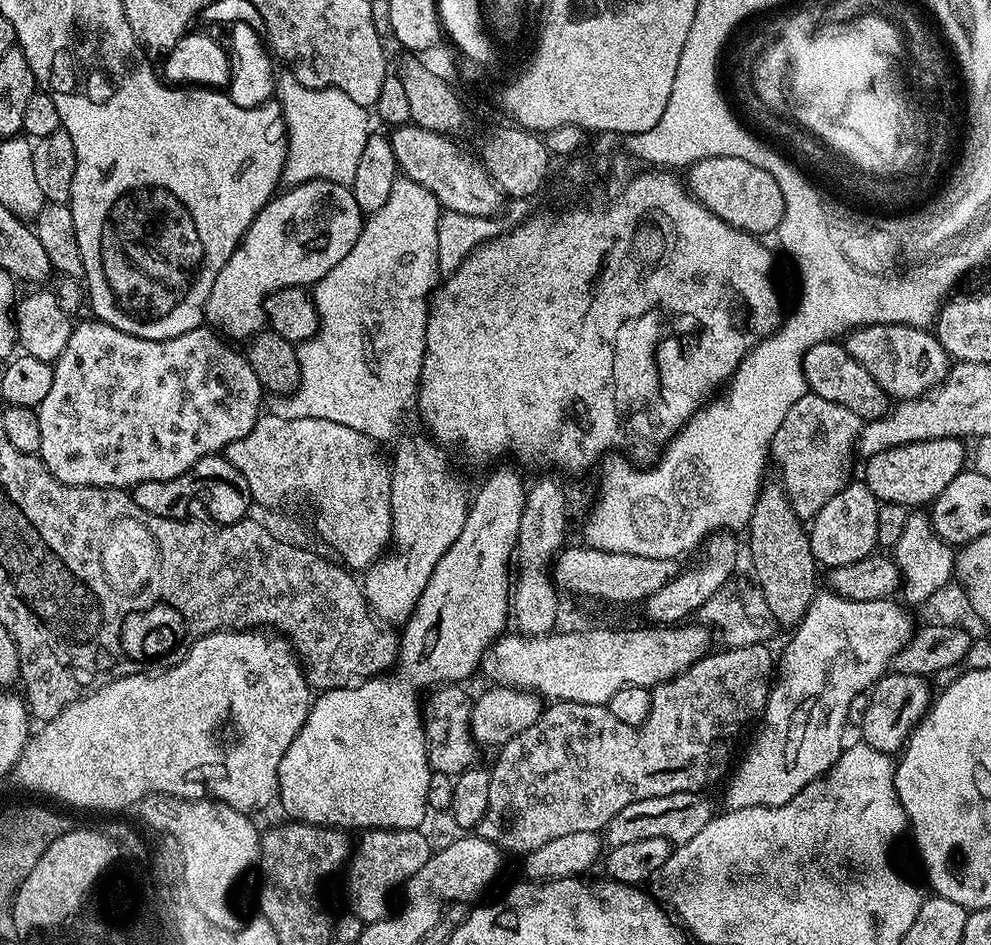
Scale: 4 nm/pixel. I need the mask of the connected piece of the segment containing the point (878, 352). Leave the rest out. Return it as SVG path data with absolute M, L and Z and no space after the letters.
M869 324L852 329L844 338L849 354L879 382L893 399L912 399L936 387L951 368L948 352L927 329L902 324Z

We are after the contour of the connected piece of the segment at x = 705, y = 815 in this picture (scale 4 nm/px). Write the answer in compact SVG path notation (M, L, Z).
M703 791L679 792L642 798L642 802L630 802L630 806L618 810L618 814L614 814L614 818L608 823L607 843L617 848L626 842L642 842L642 838L666 838L673 846L690 842L690 838L694 838L694 834L698 834L698 830L702 830L706 822L714 819L712 804L704 795Z

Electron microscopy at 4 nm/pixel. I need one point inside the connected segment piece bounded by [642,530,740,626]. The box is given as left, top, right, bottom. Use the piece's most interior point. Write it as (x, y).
(681, 598)

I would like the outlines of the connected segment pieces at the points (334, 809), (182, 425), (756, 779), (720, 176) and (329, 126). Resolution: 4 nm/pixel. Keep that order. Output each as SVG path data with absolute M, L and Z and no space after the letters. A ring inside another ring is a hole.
M500 468L494 471L481 486L480 490L475 492L471 499L466 522L462 526L462 534L458 534L458 538L454 538L454 546L450 546L450 550L446 550L446 554L442 554L442 562L438 562L438 566L434 566L434 574L430 574L430 582L426 582L426 590L422 590L422 598L418 598L416 603L416 609L412 611L411 616L407 620L403 621L402 628L404 632L399 633L400 637L400 652L396 655L396 662L394 667L387 674L381 674L371 678L361 679L359 682L353 682L343 688L330 688L321 691L319 695L313 699L312 709L308 712L306 722L302 726L302 730L298 730L298 734L294 738L294 742L290 742L290 750L286 750L286 754L282 754L282 762L278 762L278 786L276 791L278 793L278 799L282 806L285 808L285 814L288 818L293 821L302 824L323 824L325 826L331 826L341 830L353 830L352 828L360 828L359 830L395 830L397 828L415 828L421 827L420 823L424 820L424 815L429 815L430 809L428 806L428 791L430 790L430 778L432 777L433 770L428 761L428 746L426 744L426 734L424 733L424 718L422 715L422 696L420 700L420 688L428 688L427 690L435 689L437 686L443 686L446 684L460 684L464 682L467 676L472 676L482 664L482 657L487 653L488 649L491 648L492 643L495 640L499 640L501 636L505 635L506 629L504 628L507 624L510 624L510 576L508 580L508 563L513 563L514 553L516 551L516 543L518 542L518 530L520 529L520 522L522 518L522 510L525 509L525 498L527 496L526 484L523 484L521 478L517 472L510 468Z
M88 318L85 324L77 323L72 329L62 354L54 361L52 369L54 382L50 382L50 390L46 394L46 398L42 398L38 409L38 426L42 426L42 442L38 453L40 459L50 470L52 477L63 484L86 486L87 488L131 490L142 482L178 478L178 474L190 470L190 466L194 466L194 462L207 456L223 453L227 444L250 434L250 430L262 415L260 399L265 399L266 396L263 386L258 382L258 374L254 374L247 355L243 351L235 352L231 346L233 347L227 339L221 338L208 326L195 328L186 334L178 334L174 338L151 340L150 338L138 338L134 334L126 334L95 318Z
M823 591L815 593L784 653L779 653L778 679L762 713L764 725L752 749L735 765L736 773L734 768L727 777L724 800L729 809L759 804L777 808L828 772L840 757L844 723L856 695L867 693L889 671L894 654L912 637L909 609L896 605L895 599L851 600Z
M705 155L687 169L686 187L706 210L751 236L767 237L767 232L775 233L784 221L784 199L774 174L742 158Z
M287 70L279 73L278 96L281 96L284 130L288 138L283 183L291 186L305 184L307 180L329 180L351 185L354 170L358 170L362 146L366 146L366 138L370 135L369 109L358 106L354 98L342 94L337 88L306 86Z

